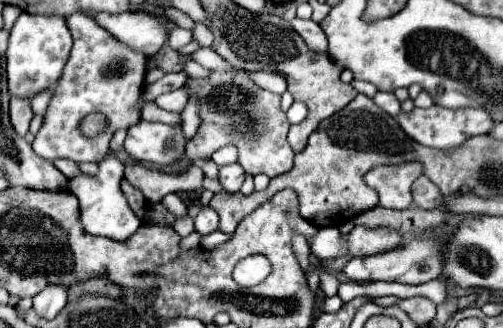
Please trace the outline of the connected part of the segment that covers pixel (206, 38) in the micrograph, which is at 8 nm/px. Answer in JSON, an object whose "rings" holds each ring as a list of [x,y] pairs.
{"rings":[[[196,26],[196,30],[192,28],[192,38],[196,38],[200,46],[212,46],[214,42],[214,36],[206,26]]]}

